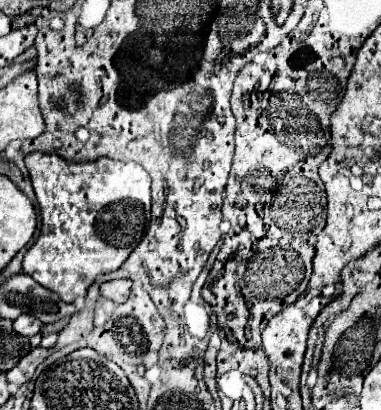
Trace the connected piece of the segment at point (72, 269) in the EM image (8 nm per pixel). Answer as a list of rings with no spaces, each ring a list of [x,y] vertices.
[[[32,152],[24,162],[30,170],[42,218],[40,236],[24,256],[24,272],[44,288],[56,292],[64,302],[74,302],[76,296],[86,296],[88,286],[98,274],[118,270],[144,238],[150,224],[150,174],[136,162],[118,162],[108,158],[94,162],[66,162],[56,154]]]

